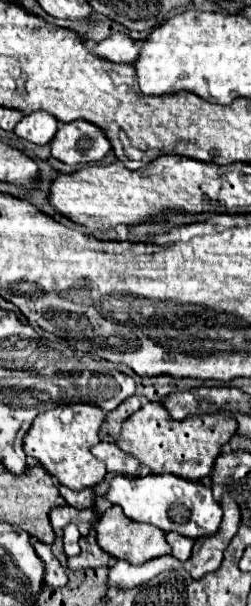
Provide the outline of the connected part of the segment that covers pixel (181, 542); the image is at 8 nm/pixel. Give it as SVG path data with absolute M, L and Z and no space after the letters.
M167 533L167 543L171 545L173 549L173 557L179 559L179 561L187 561L189 555L191 555L191 547L193 547L193 539L187 539L187 537L181 537L179 533Z

